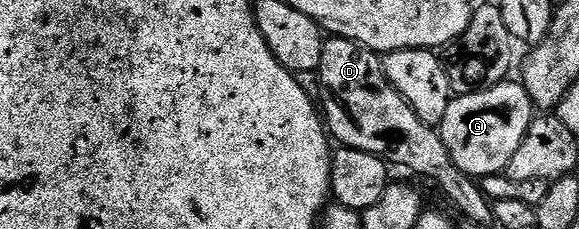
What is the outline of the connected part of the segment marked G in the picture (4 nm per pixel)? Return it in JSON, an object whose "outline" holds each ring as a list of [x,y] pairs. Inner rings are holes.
{"outline":[[[503,82],[483,92],[454,96],[440,125],[440,135],[452,162],[461,172],[481,178],[505,173],[512,154],[524,142],[536,109],[528,98],[528,90],[520,82]]]}

